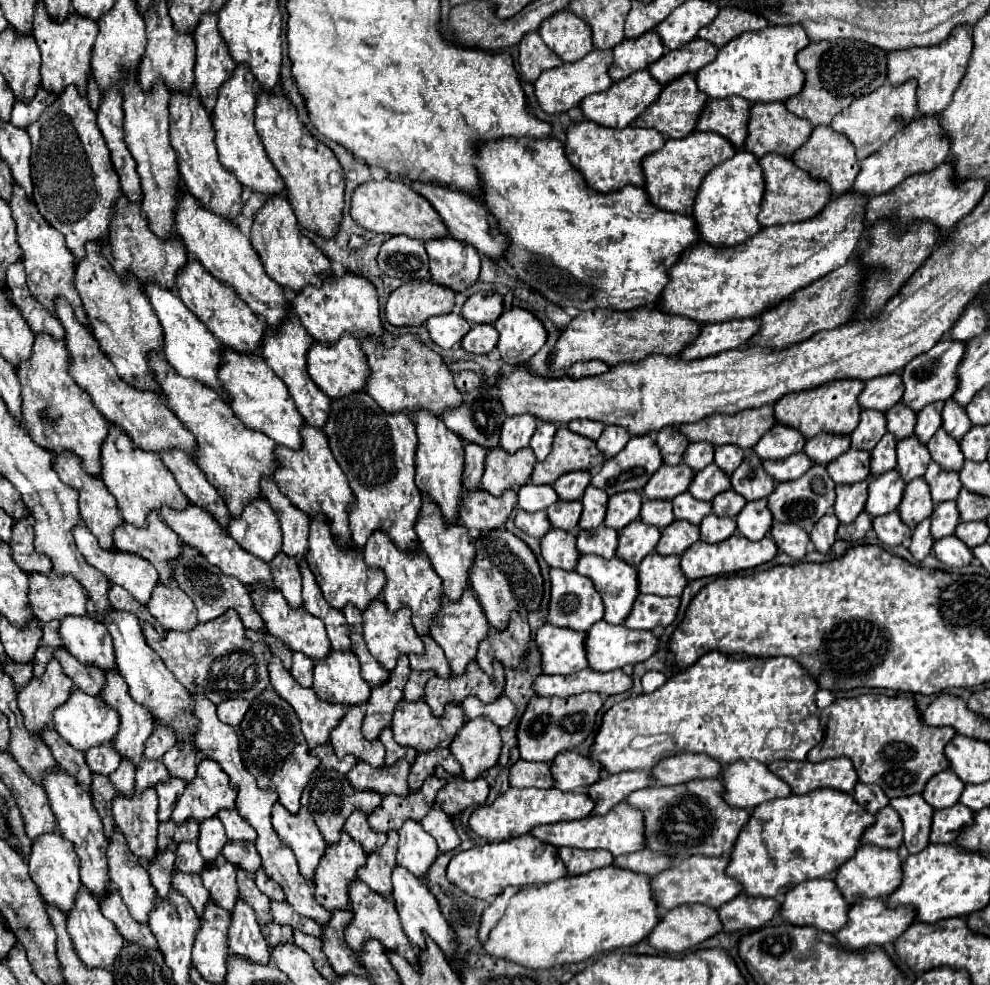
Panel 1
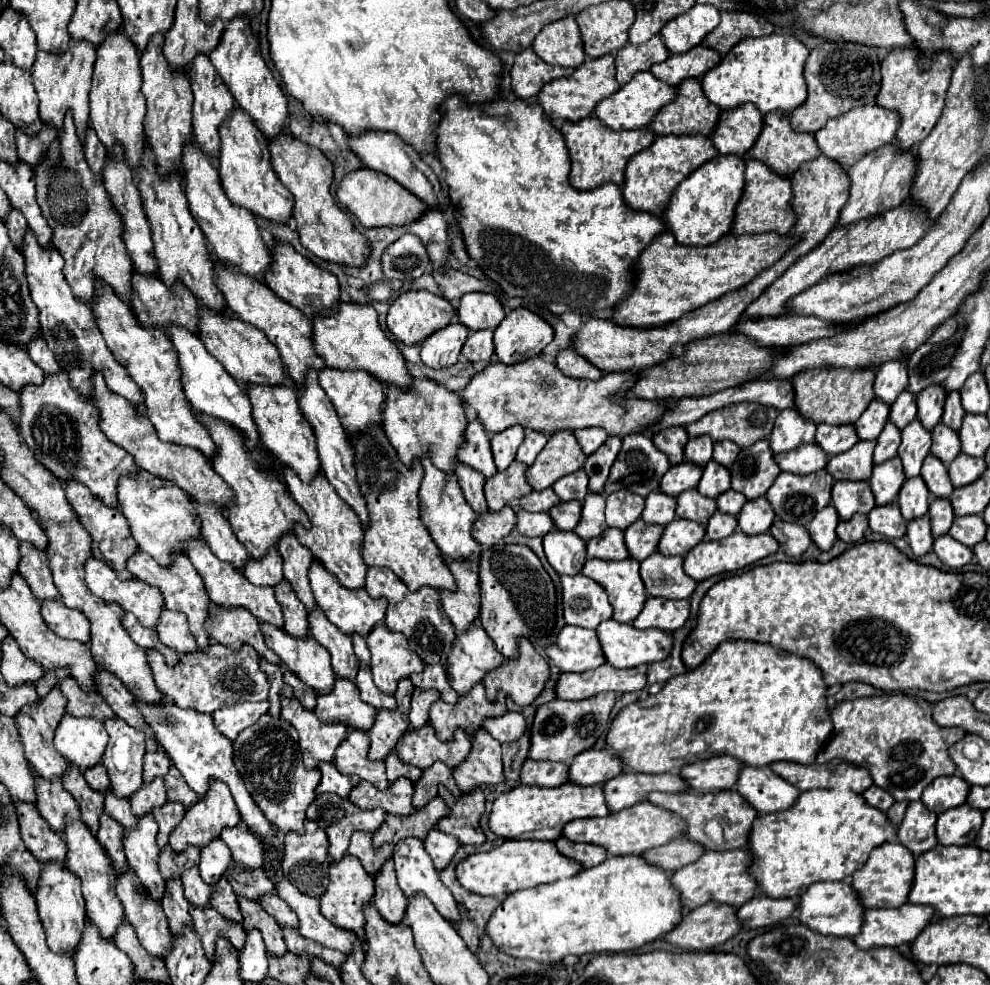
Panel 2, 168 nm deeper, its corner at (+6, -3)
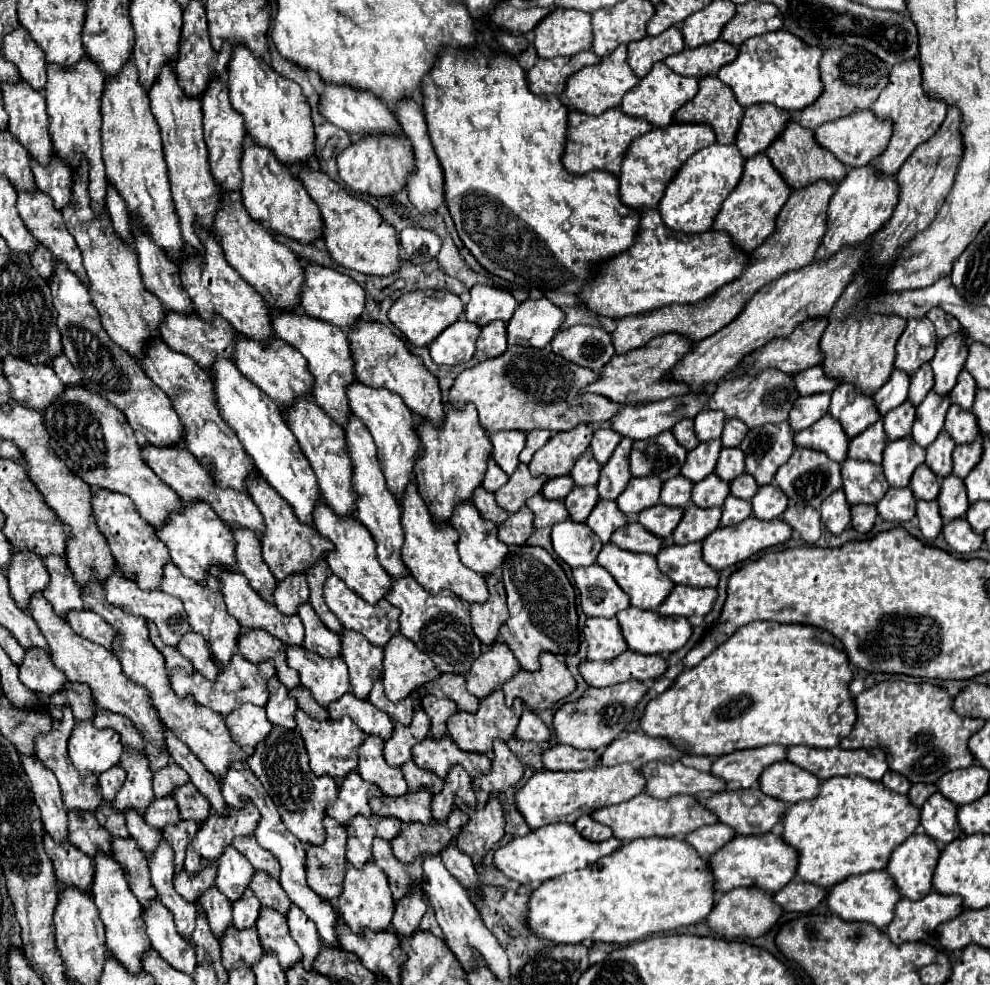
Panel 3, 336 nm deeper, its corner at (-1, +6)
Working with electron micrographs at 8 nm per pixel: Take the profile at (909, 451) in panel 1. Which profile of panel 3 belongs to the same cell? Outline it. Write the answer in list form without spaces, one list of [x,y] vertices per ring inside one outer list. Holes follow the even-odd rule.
[[[929,392],[927,398],[917,406],[917,416],[913,422],[911,436],[921,448],[927,448],[937,438],[937,434],[943,430],[945,412],[949,406],[951,402],[947,396],[945,398],[933,396],[933,392]]]

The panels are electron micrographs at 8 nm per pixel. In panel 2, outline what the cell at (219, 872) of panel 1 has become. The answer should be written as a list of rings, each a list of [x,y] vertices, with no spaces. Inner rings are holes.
[[[222,879],[214,889],[212,889],[212,907],[218,909],[220,915],[224,915],[224,919],[232,921],[232,923],[240,923],[242,921],[242,913],[238,907],[238,899],[230,887],[230,883],[226,879]]]

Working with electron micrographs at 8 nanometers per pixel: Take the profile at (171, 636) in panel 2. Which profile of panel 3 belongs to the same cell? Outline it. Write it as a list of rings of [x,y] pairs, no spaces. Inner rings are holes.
[[[189,630],[181,636],[179,644],[177,644],[177,650],[185,656],[185,658],[191,658],[195,670],[203,672],[203,676],[207,676],[209,680],[213,680],[217,676],[217,664],[207,648],[207,642],[203,640],[201,634],[197,634],[195,630]]]

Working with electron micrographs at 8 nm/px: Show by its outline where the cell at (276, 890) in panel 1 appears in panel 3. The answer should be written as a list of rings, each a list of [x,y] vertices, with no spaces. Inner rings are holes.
[[[291,904],[291,908],[287,910],[287,924],[289,924],[293,940],[301,948],[303,964],[307,964],[307,968],[311,968],[311,964],[319,952],[319,934],[317,934],[315,922],[309,920],[301,908]]]

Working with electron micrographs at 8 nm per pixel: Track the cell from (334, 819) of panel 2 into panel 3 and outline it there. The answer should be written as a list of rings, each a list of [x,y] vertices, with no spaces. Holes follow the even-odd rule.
[[[377,814],[371,816],[353,816],[347,824],[347,846],[345,858],[351,866],[361,868],[367,860],[371,860],[371,842],[375,836],[383,836],[385,840],[393,840],[401,828],[401,820],[383,818]]]

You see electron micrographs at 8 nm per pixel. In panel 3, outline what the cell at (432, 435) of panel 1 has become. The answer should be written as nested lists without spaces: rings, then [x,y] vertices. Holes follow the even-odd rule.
[[[469,500],[455,506],[451,524],[459,532],[457,552],[461,562],[483,576],[493,574],[507,554],[507,546],[497,540],[497,526],[485,520]]]

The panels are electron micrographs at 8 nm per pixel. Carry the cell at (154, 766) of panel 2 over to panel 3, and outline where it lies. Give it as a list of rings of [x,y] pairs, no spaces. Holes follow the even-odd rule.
[[[171,762],[153,774],[155,796],[169,796],[173,792],[173,788],[177,788],[179,784],[185,784],[187,780],[189,780],[187,772],[181,770],[175,762]]]

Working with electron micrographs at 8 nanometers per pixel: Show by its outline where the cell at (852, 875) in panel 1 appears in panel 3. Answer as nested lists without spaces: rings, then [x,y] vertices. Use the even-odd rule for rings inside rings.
[[[911,834],[903,844],[895,846],[885,872],[893,878],[903,898],[919,900],[931,892],[931,876],[939,858],[935,840],[927,834]]]

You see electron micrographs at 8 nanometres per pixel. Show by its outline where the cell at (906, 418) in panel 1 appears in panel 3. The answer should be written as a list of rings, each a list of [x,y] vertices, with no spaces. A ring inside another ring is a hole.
[[[923,364],[923,366],[911,376],[911,386],[909,386],[909,396],[907,396],[907,400],[909,400],[913,406],[919,406],[931,388],[933,388],[931,366],[929,366],[929,364]]]

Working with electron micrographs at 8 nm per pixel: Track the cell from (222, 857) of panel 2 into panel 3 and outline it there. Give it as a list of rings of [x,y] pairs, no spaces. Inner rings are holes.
[[[227,846],[217,860],[215,884],[233,902],[249,886],[253,872],[255,868],[251,866],[251,862],[241,852],[237,852],[233,846]]]

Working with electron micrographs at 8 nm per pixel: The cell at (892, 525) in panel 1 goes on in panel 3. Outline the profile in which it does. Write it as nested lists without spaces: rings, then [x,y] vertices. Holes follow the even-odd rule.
[[[889,488],[885,498],[877,504],[877,512],[883,520],[905,524],[915,516],[915,496],[911,488]]]

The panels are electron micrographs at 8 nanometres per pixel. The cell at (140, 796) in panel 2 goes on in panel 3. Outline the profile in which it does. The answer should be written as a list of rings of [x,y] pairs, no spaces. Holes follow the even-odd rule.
[[[163,796],[163,798],[153,798],[151,804],[147,806],[143,818],[147,820],[147,824],[151,824],[157,830],[163,830],[167,824],[177,824],[179,820],[179,810],[177,804],[171,796]]]

